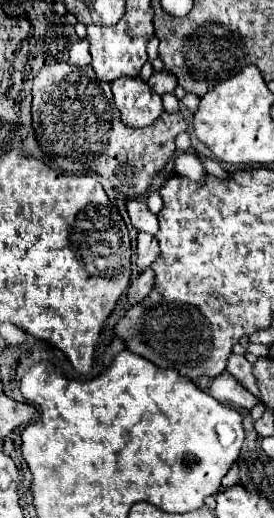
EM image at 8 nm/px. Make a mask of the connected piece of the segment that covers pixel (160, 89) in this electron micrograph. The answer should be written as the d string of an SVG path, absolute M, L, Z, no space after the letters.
M163 69L163 71L153 71L153 75L147 79L147 85L151 87L151 91L163 95L163 93L173 93L173 89L177 87L177 79L175 75Z

